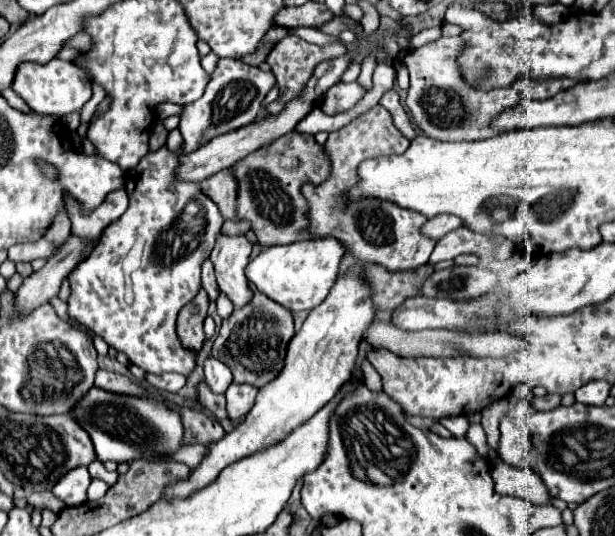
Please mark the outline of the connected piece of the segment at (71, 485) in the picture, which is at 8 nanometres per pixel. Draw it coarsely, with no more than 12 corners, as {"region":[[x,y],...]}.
{"region":[[68,471],[52,493],[68,507],[84,503],[90,473]]}

